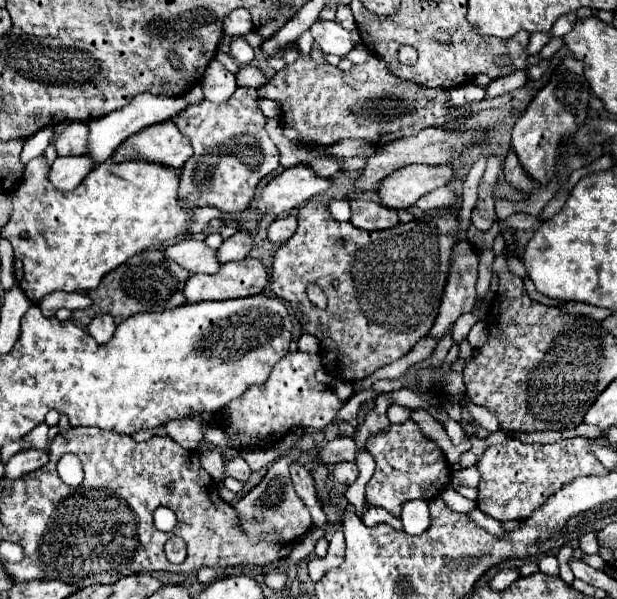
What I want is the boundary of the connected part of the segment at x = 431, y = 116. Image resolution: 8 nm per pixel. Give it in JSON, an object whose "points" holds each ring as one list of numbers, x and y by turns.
{"points":[[311,56,297,58,295,64,285,66,265,86,261,86,259,96,277,100,281,104,287,126,299,130,305,144,315,144,315,146,331,146,345,138,363,138,375,146,383,146,397,138,413,136,417,134,417,130,425,126,441,126,463,114,457,108,445,106,445,100,447,100,445,90,421,88,413,84,411,80,399,80,385,68,385,62,377,56,371,56,361,66,353,66,349,72,341,72,337,66,331,66,331,64,317,66,311,60]]}

